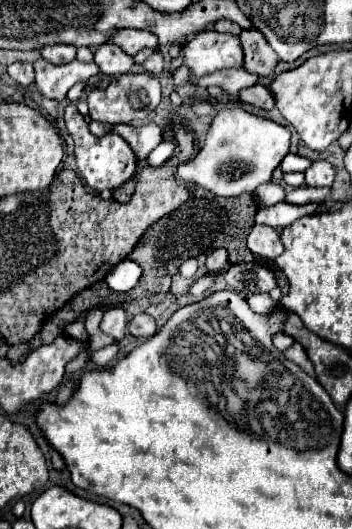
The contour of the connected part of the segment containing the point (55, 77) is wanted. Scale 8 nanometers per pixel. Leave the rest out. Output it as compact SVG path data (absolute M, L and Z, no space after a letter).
M41 58L33 66L35 66L35 86L43 96L51 100L63 100L73 84L89 80L99 74L99 68L95 66L95 62L85 64L79 60L53 66Z

